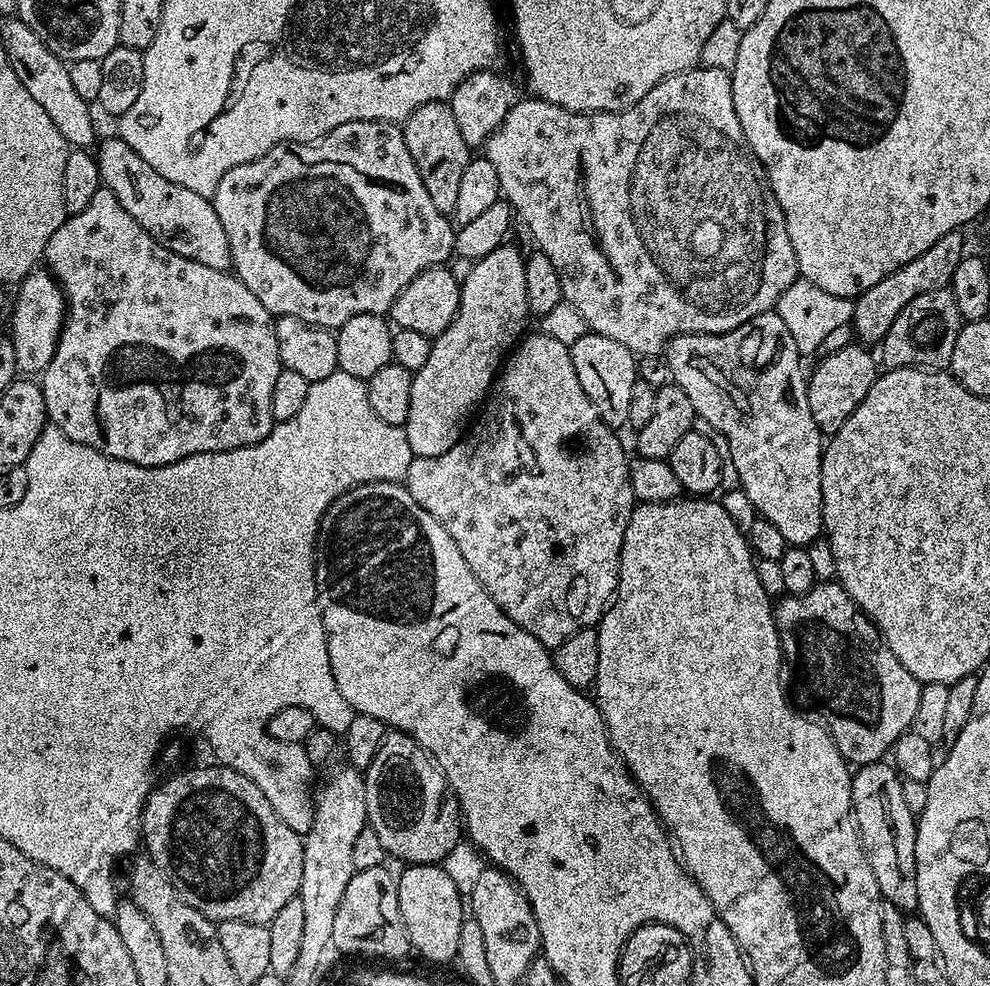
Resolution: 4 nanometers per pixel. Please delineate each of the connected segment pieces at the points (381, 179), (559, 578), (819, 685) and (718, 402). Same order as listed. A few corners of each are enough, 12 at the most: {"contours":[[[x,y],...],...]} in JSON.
{"contours":[[[391,120],[226,170],[273,317],[384,316],[456,246]],[[571,347],[403,483],[519,628],[599,625],[638,501]],[[839,582],[774,608],[797,694],[849,765],[883,761],[922,687]],[[786,322],[666,345],[739,491],[821,539],[825,437]]]}

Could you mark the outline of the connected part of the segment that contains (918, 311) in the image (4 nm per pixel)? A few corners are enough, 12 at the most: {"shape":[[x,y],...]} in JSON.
{"shape":[[951,287],[926,290],[879,345],[885,369],[947,369],[961,323]]}

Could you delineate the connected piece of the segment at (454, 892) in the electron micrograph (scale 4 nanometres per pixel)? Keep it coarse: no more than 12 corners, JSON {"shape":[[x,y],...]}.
{"shape":[[440,864],[396,882],[411,951],[455,961],[465,897]]}

